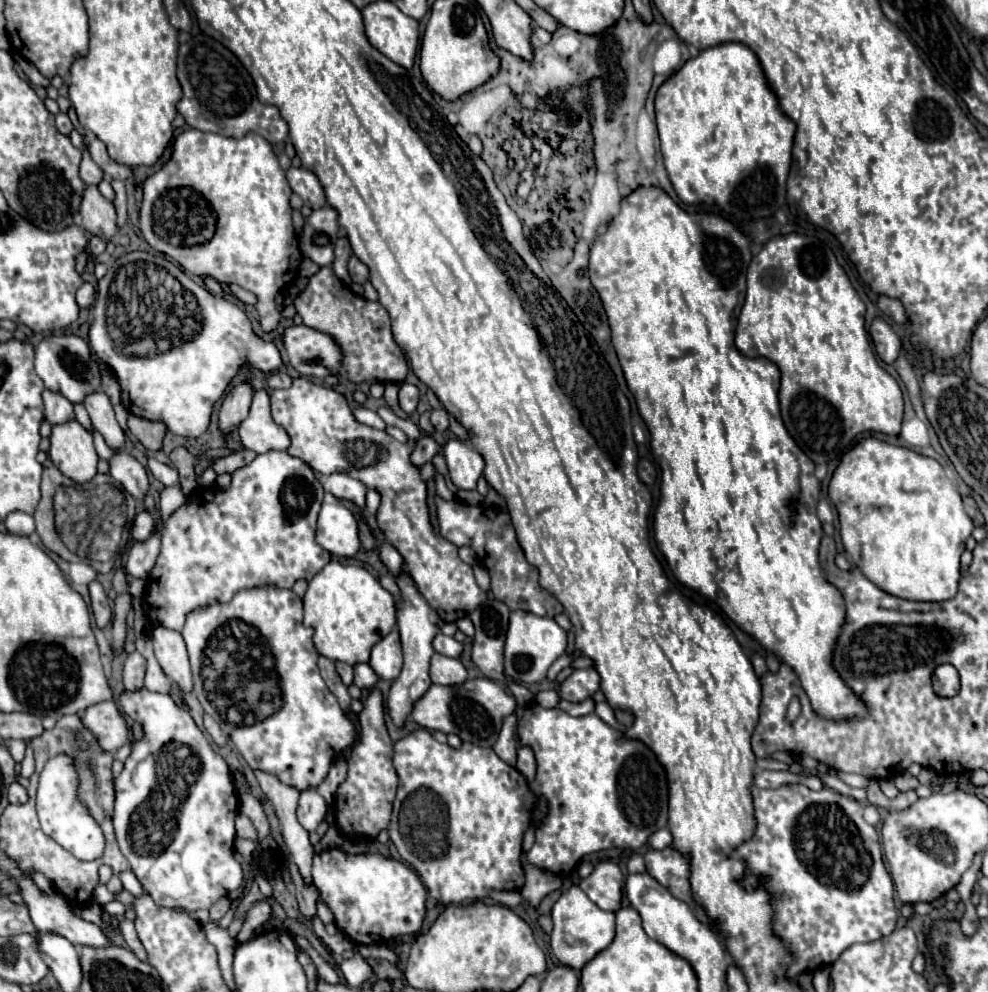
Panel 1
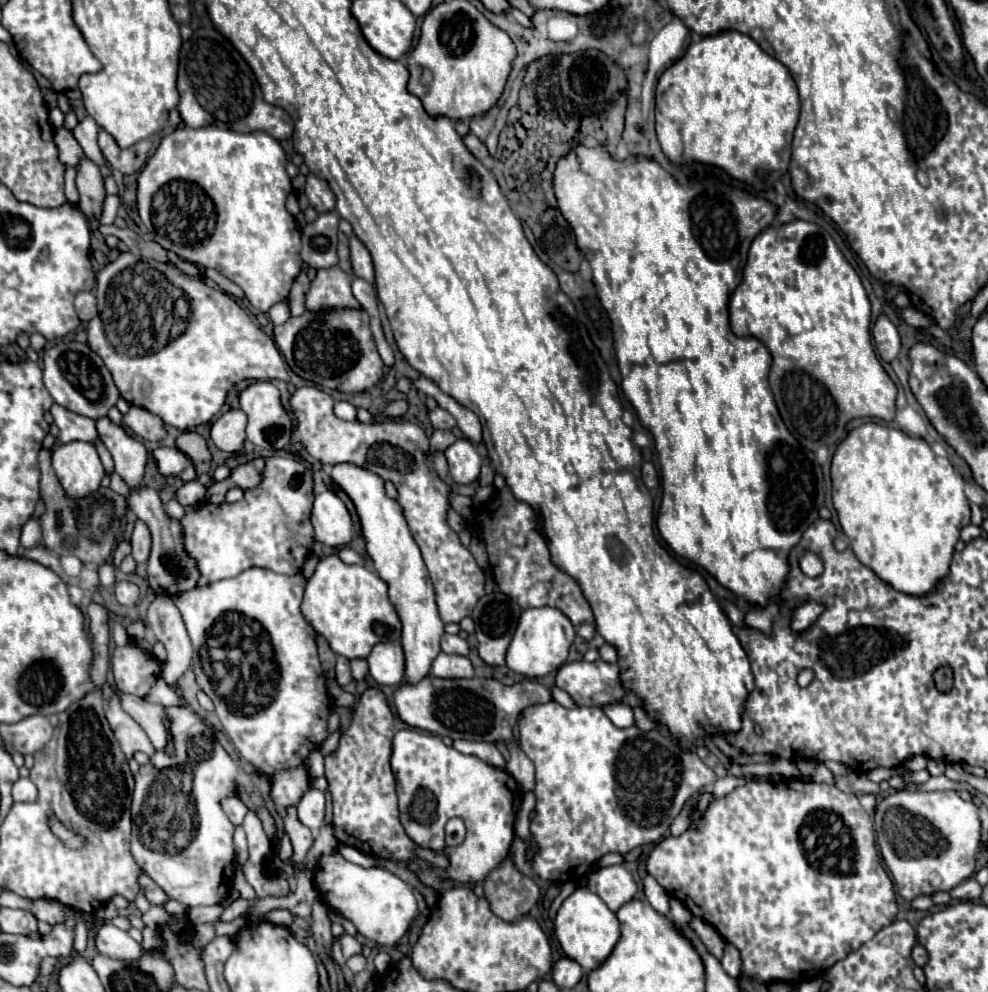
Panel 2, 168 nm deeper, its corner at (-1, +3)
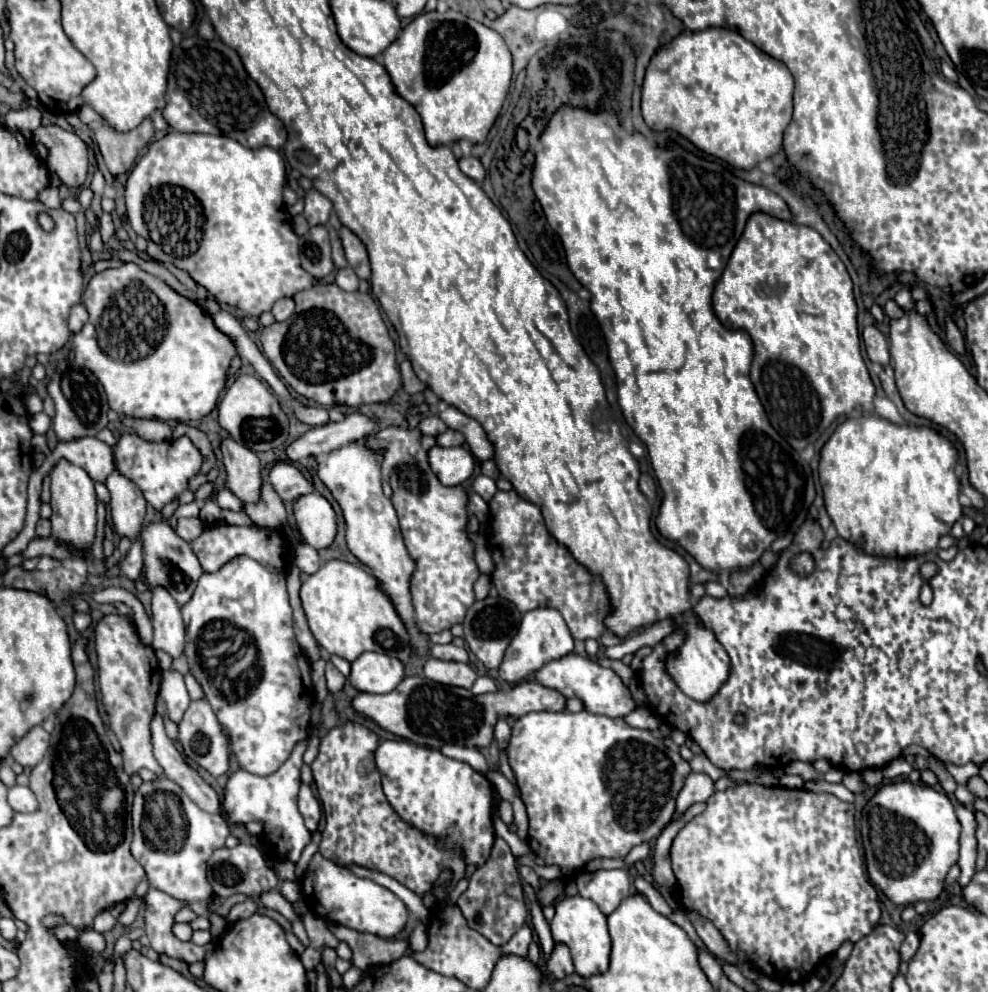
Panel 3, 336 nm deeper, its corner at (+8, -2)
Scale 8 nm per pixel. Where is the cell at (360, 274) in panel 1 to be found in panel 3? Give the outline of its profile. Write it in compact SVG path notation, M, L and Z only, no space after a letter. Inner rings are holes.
M346 227L340 229L340 239L344 245L348 265L354 269L358 279L368 279L370 277L370 261L368 261L368 253L366 253L362 241Z

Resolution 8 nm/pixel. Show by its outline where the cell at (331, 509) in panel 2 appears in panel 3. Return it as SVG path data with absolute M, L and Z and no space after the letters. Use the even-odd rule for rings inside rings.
M318 493L302 495L294 505L296 525L314 549L326 549L334 543L336 537L336 513L332 505Z

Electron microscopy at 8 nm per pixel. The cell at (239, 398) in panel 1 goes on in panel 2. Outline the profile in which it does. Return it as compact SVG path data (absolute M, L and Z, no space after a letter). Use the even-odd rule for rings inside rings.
M239 408L229 410L227 414L223 414L213 424L211 438L213 438L213 442L215 442L215 446L219 450L225 450L229 454L241 452L243 450L243 444L247 440L245 426L247 426L247 416Z

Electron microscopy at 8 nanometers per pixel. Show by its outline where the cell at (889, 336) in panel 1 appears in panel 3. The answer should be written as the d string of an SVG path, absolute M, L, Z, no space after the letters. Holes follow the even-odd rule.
M868 325L862 331L862 339L864 339L864 345L866 345L868 359L874 361L874 363L880 363L880 365L888 365L888 361L890 361L888 341L882 335L882 331L878 327L874 327L874 325Z

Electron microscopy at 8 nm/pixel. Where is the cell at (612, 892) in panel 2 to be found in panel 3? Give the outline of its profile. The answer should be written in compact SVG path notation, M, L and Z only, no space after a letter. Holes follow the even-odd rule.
M622 869L582 873L576 877L576 885L580 895L594 901L604 915L610 915L630 895L630 879Z

